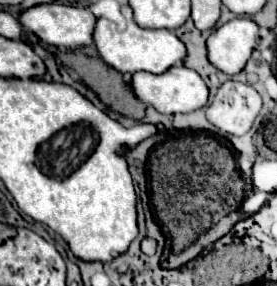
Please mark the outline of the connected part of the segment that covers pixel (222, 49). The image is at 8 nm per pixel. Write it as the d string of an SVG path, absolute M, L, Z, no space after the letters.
M235 18L213 30L207 40L209 62L233 76L241 72L259 40L259 26L251 18Z

